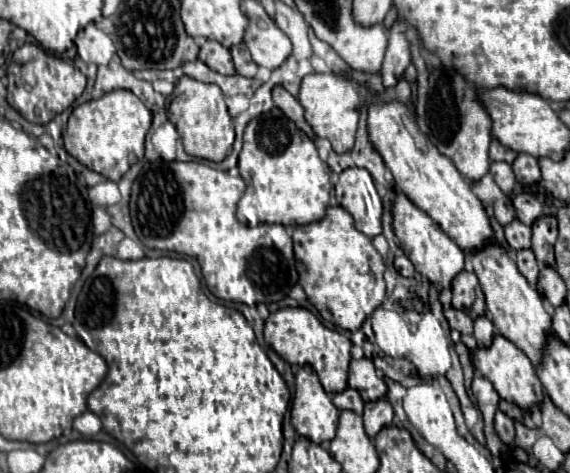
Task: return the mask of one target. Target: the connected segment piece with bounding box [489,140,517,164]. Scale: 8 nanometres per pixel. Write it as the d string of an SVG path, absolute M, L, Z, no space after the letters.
M493 140L491 142L491 150L489 150L489 156L491 156L491 160L503 160L503 162L513 162L515 160L515 156L517 156L517 152L513 152L511 148L505 148L501 142L497 142L497 140Z

